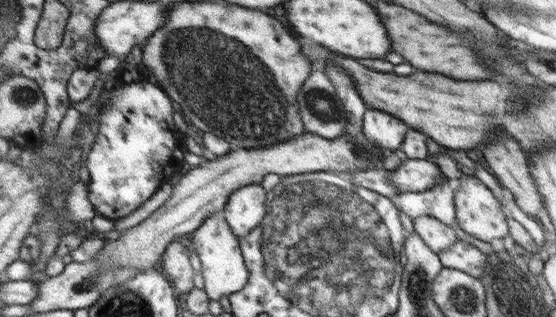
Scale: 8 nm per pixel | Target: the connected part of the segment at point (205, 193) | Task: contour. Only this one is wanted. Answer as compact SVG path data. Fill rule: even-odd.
M301 133L292 139L281 141L277 144L269 145L261 148L232 148L229 152L218 157L209 157L207 161L199 163L199 166L190 168L182 172L181 178L172 186L171 194L164 203L154 210L145 220L141 221L137 226L122 231L121 238L117 240L106 240L105 246L93 257L100 260L110 260L116 262L120 266L125 266L132 270L151 269L158 265L162 258L162 252L173 240L183 240L185 234L193 232L205 218L213 213L222 212L227 205L228 197L234 191L240 190L249 184L260 184L266 175L292 176L299 174L307 174L309 172L331 171L348 173L386 166L386 160L381 160L381 155L388 157L391 151L379 148L376 144L367 144L367 149L358 142L353 142L349 137L340 135L331 140L322 136L311 133Z

